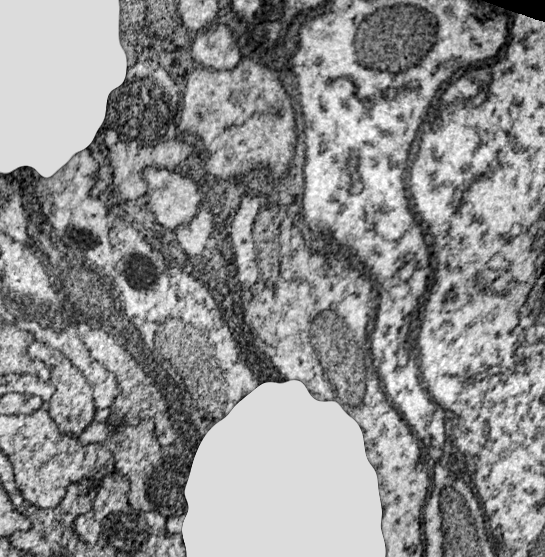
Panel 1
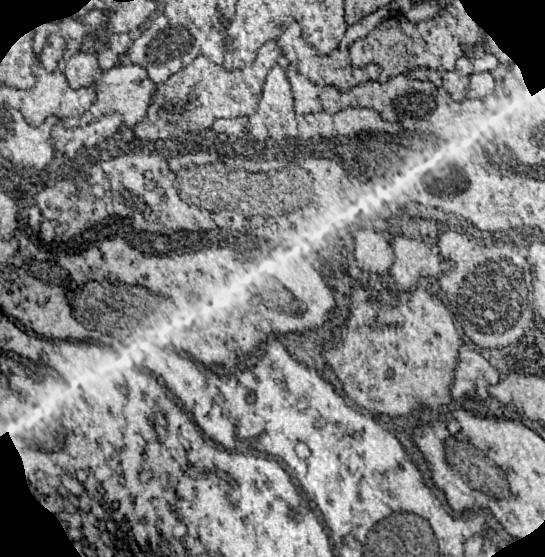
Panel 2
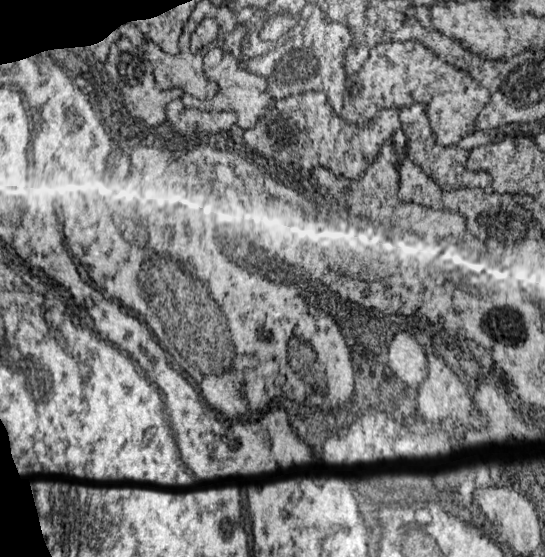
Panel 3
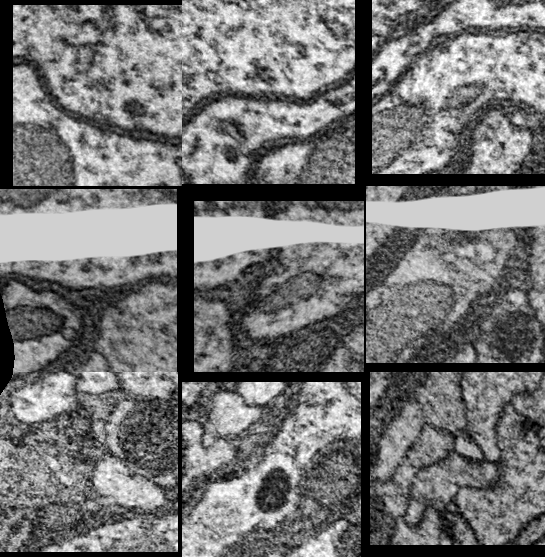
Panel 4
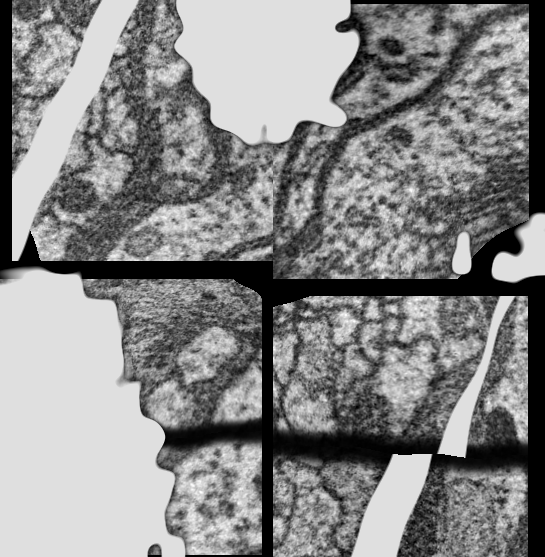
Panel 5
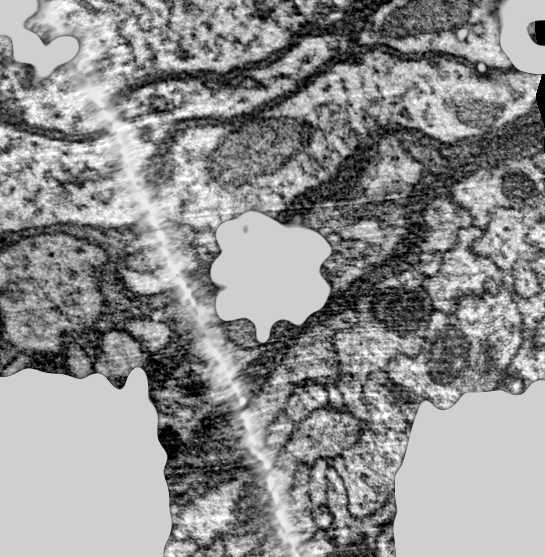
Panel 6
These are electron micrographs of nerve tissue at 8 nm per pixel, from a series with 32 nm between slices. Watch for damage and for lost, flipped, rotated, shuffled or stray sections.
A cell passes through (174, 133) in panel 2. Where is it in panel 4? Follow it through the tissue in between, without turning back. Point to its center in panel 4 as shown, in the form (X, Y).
(509, 355)

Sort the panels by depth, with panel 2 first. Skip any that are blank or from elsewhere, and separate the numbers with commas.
2, 3, 4, 5, 6, 1

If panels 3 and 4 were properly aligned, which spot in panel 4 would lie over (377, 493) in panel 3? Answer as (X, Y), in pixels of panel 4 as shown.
(109, 306)

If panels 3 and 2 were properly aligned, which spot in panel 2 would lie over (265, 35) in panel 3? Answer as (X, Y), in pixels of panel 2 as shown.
(122, 27)

